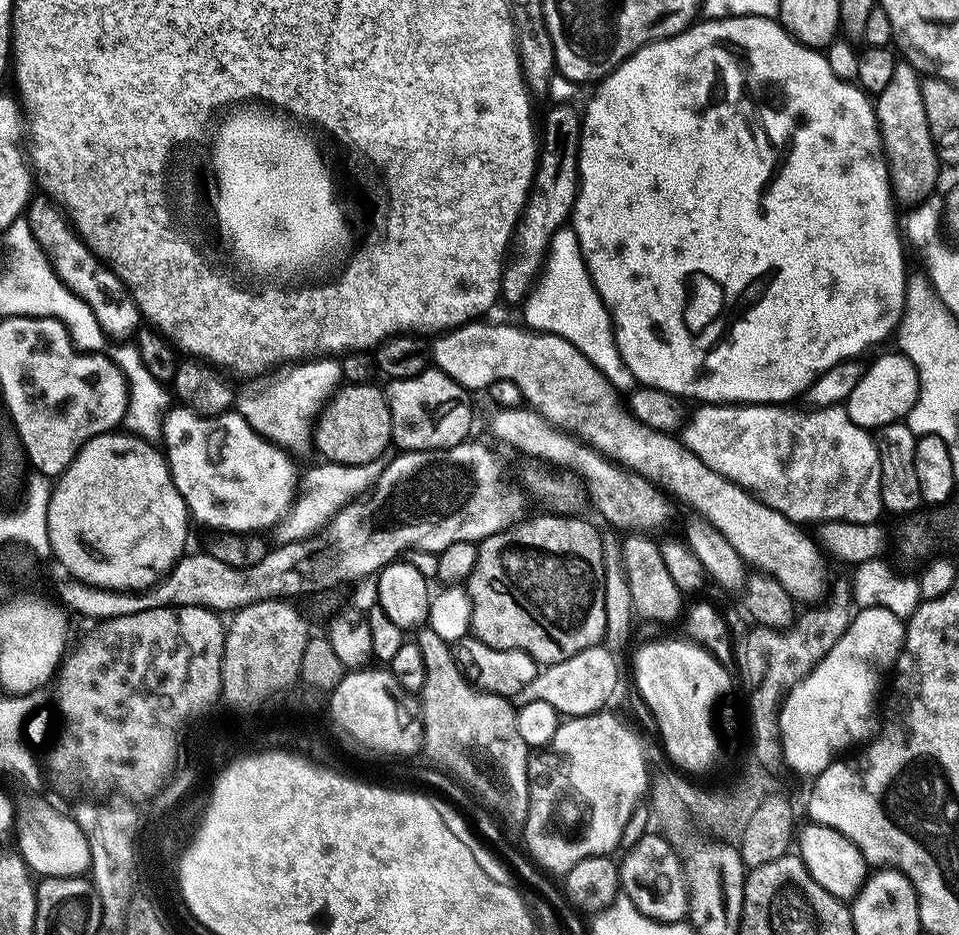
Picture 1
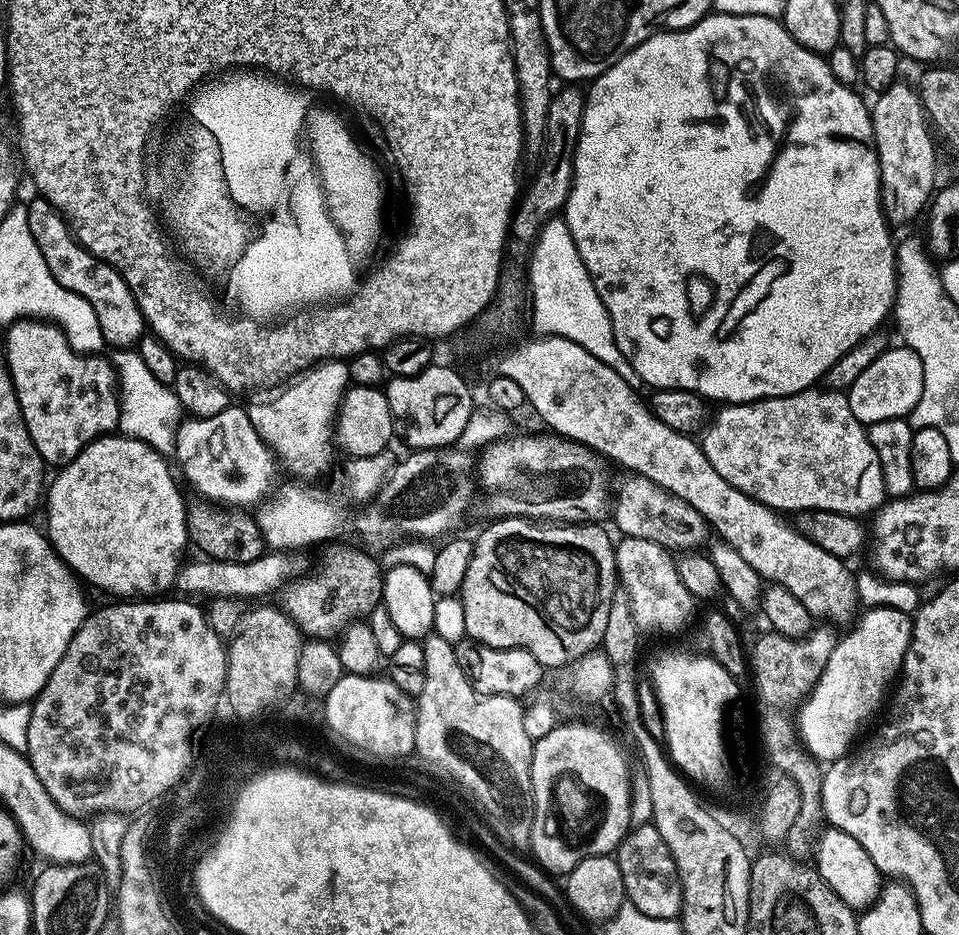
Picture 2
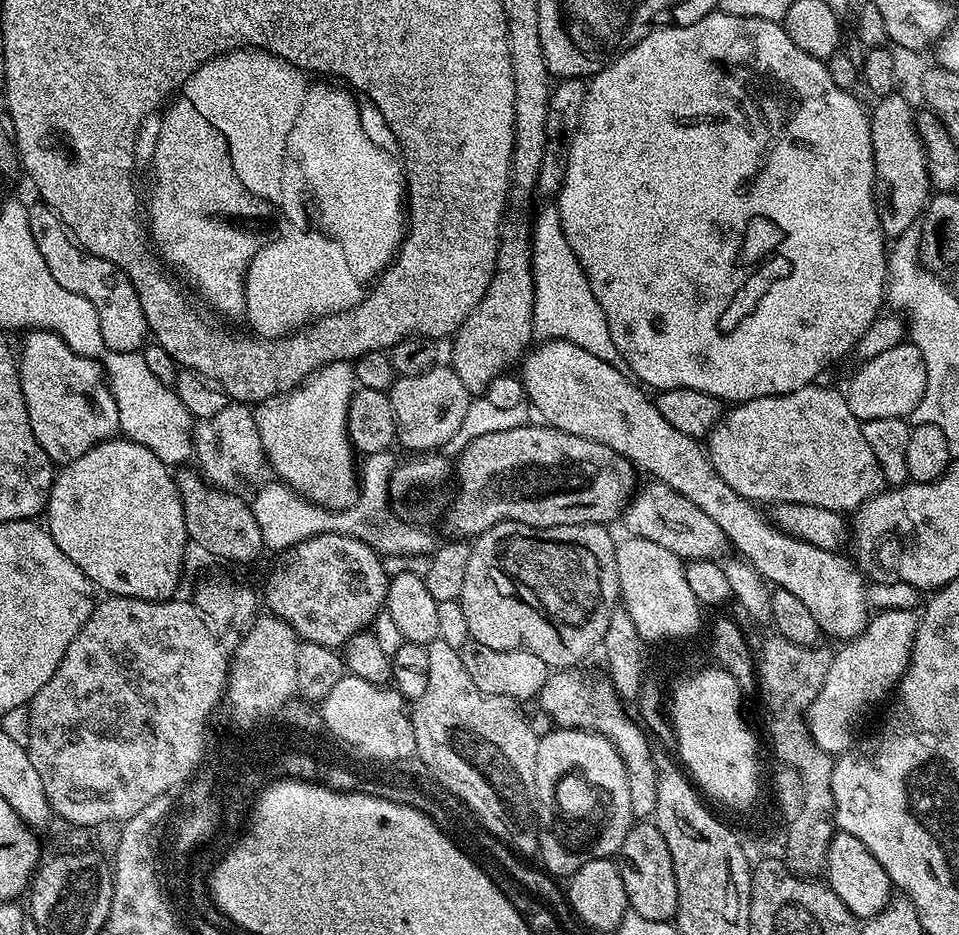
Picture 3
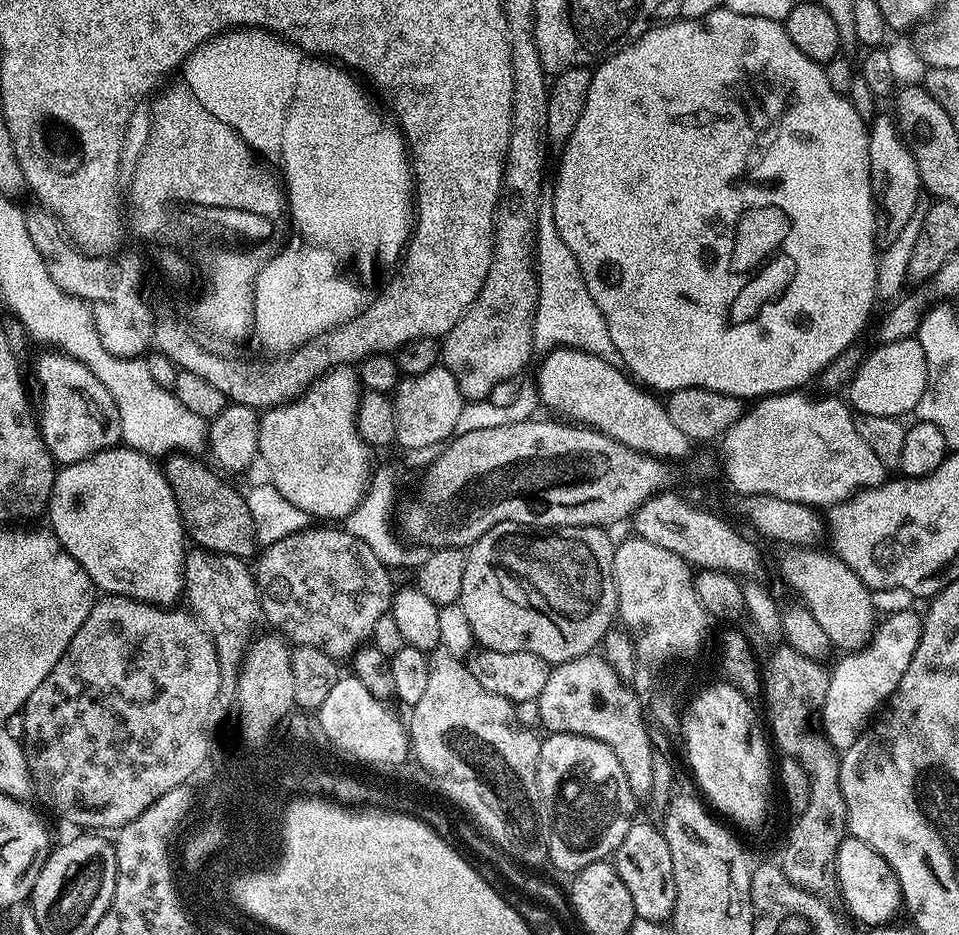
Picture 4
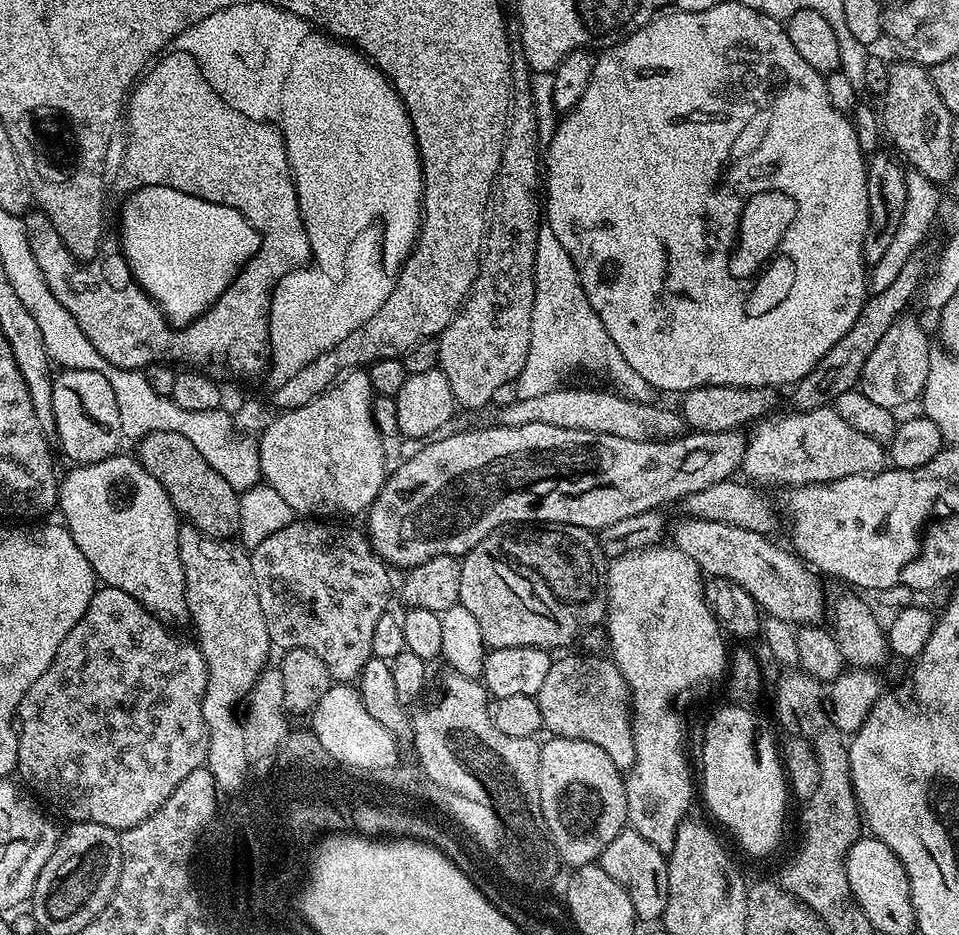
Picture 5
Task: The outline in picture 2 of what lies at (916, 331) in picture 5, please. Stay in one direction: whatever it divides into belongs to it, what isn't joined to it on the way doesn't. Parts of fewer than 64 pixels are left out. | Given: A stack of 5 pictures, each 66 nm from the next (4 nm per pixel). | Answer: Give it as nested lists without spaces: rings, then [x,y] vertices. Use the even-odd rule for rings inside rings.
[[[889,347],[866,370],[862,370],[862,374],[854,379],[846,395],[854,418],[858,418],[862,425],[907,417],[914,410],[918,398],[922,398],[922,362],[918,354],[914,354],[909,348]]]

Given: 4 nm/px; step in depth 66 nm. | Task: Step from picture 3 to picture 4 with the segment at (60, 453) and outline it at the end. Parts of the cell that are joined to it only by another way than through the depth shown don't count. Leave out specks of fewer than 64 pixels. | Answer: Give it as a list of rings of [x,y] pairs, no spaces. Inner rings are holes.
[[[55,350],[47,354],[36,364],[40,388],[44,391],[44,401],[38,404],[38,423],[53,461],[60,466],[73,464],[117,447],[121,443],[118,406],[114,406],[110,390],[82,362]]]

